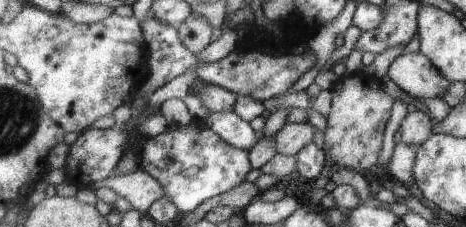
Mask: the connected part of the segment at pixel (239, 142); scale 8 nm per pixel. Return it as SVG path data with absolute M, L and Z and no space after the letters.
M235 110L212 113L207 122L210 128L241 149L252 150L260 139L250 121L244 120Z

